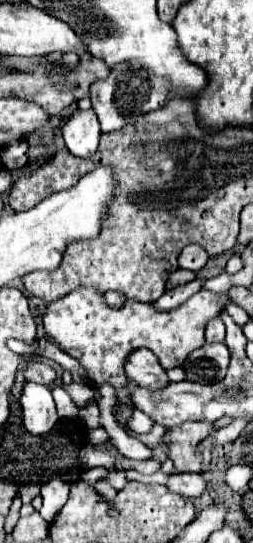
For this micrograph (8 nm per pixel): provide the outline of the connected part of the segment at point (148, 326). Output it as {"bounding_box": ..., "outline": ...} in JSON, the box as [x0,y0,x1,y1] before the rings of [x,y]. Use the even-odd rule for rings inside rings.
{"bounding_box":[42,287,228,391],"outline":[[[78,287],[58,301],[50,301],[44,309],[42,323],[46,329],[46,339],[58,343],[64,353],[74,357],[86,371],[86,377],[92,385],[112,385],[116,391],[128,387],[128,377],[124,371],[126,357],[146,347],[156,353],[164,369],[180,367],[184,359],[198,347],[204,345],[204,327],[212,317],[218,317],[226,307],[228,295],[218,295],[206,289],[200,289],[184,305],[158,311],[152,303],[140,303],[128,299],[120,309],[112,309],[104,301],[104,293],[98,293],[90,287]]]}

